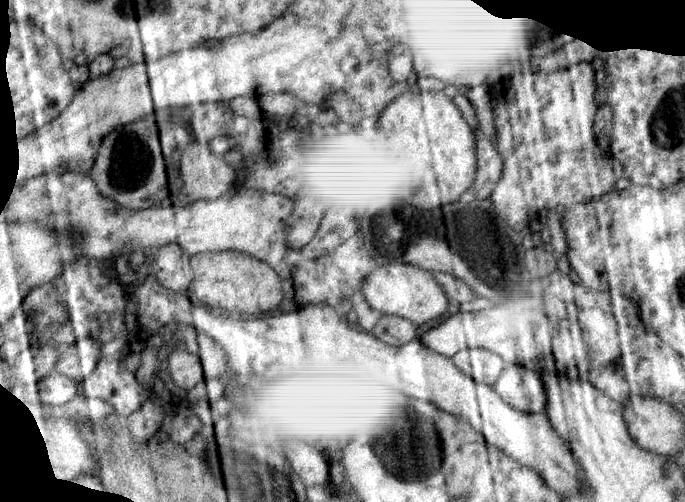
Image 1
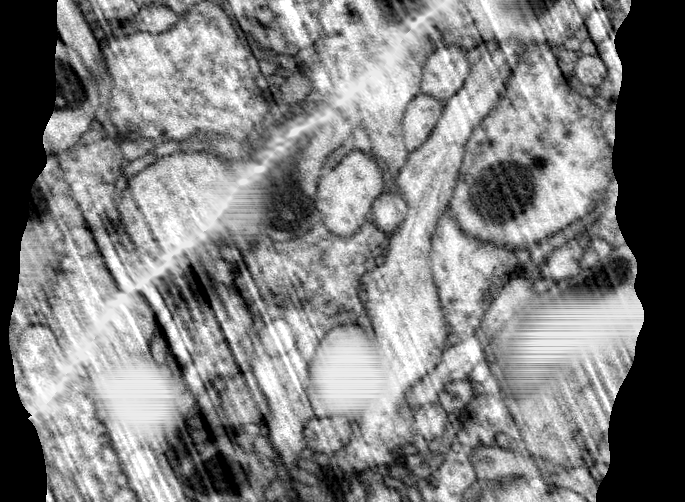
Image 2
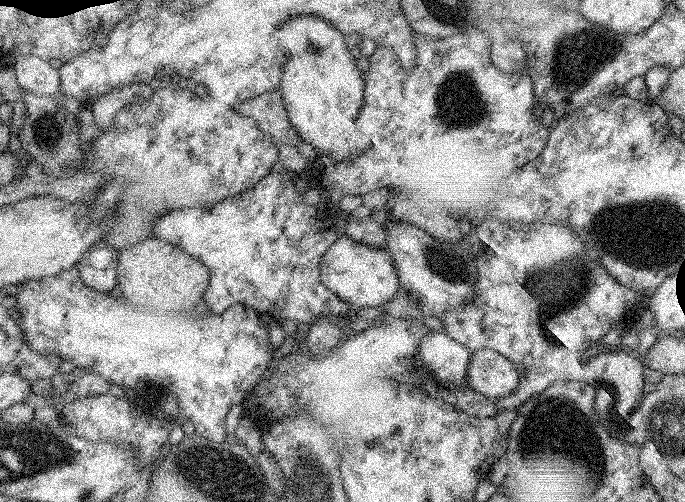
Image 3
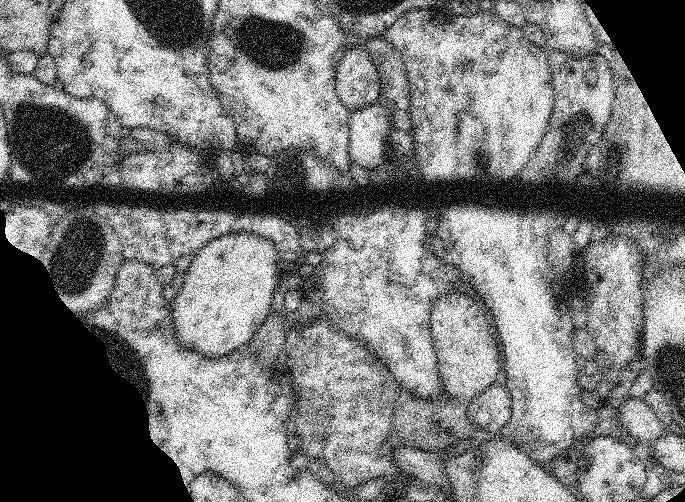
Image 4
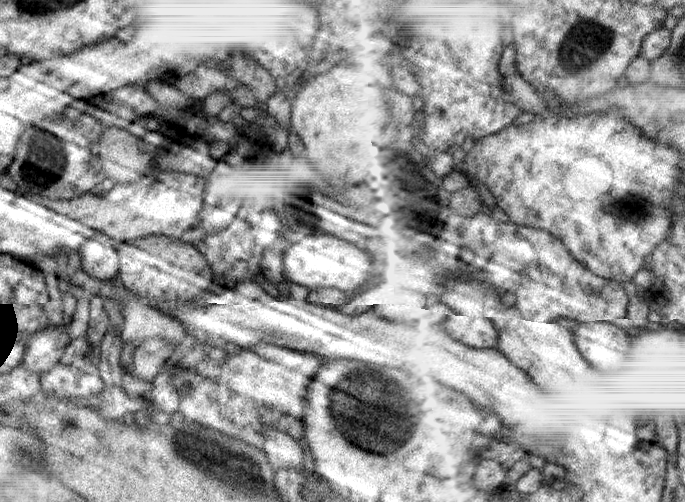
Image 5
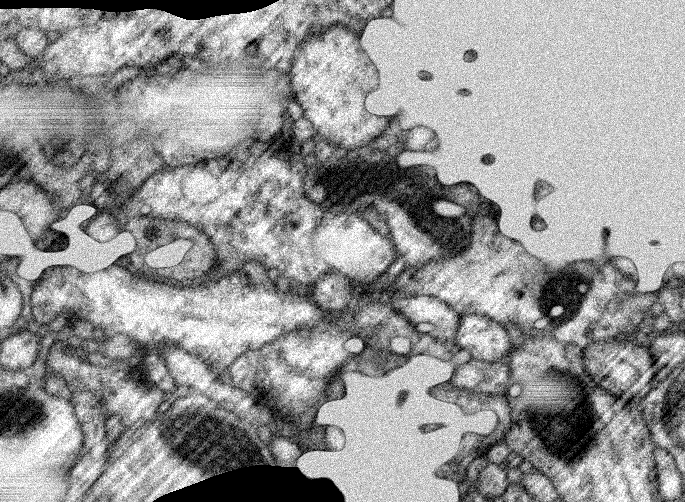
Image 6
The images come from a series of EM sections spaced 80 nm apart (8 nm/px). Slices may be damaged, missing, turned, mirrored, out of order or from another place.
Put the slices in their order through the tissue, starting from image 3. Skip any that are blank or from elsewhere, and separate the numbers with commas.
3, 4, 6, 2, 1, 5

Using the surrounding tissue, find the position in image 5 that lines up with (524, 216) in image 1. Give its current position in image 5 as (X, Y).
(439, 154)

